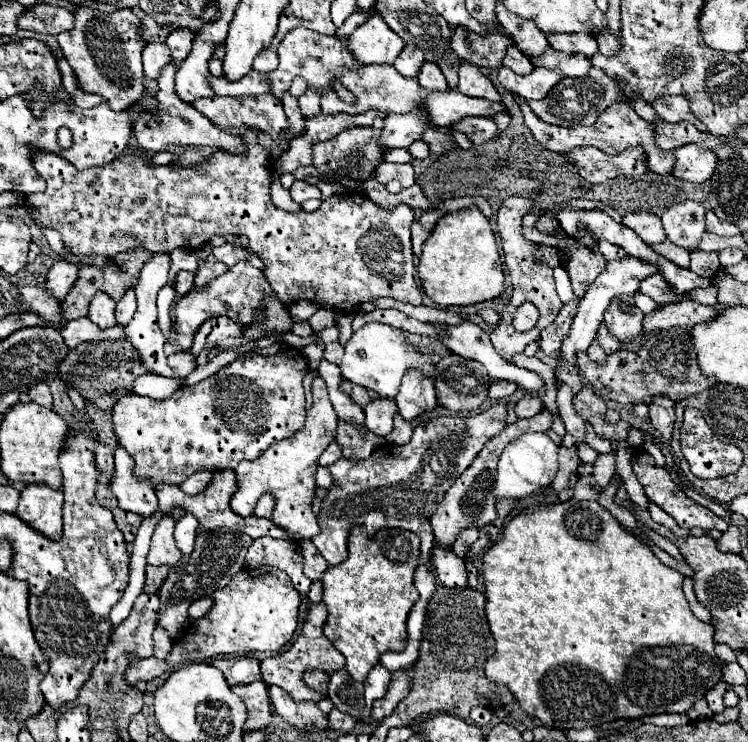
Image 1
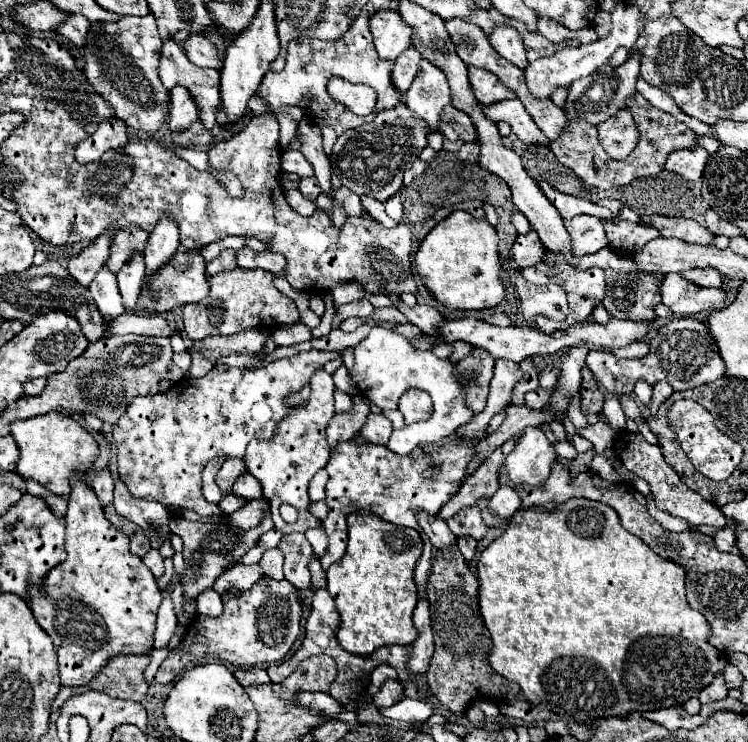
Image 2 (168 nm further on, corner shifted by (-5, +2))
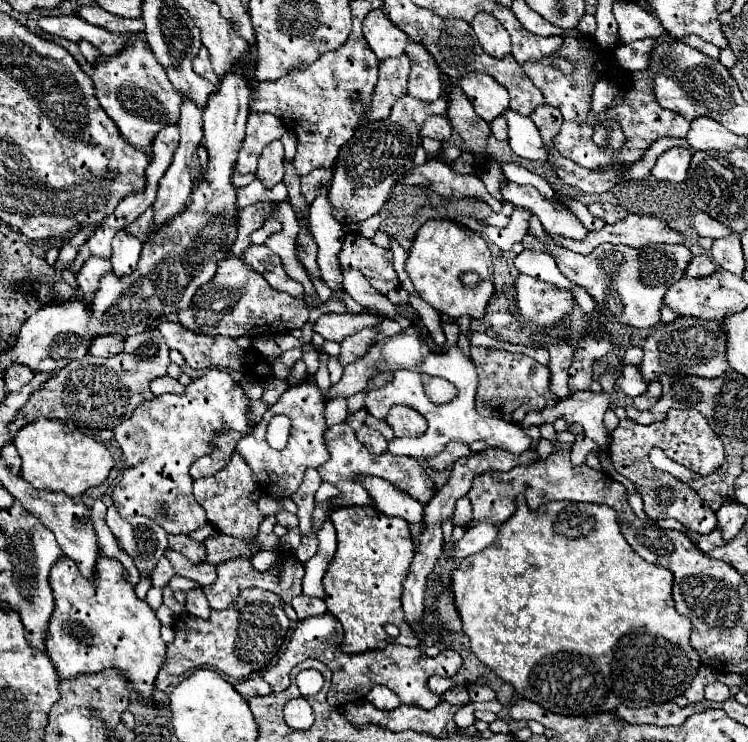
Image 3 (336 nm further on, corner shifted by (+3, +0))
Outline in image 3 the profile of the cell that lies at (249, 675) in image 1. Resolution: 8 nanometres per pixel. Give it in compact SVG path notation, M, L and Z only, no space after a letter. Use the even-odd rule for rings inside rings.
M263 677L243 679L243 681L235 683L235 689L241 693L243 699L249 699L253 695L267 695L267 693L271 693L271 687L269 687L269 683L265 683Z

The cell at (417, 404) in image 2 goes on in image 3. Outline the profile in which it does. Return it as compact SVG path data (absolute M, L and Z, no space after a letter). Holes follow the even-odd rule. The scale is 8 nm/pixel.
M395 405L385 421L393 427L395 437L417 437L425 433L427 427L425 417L419 411L409 409L407 405Z

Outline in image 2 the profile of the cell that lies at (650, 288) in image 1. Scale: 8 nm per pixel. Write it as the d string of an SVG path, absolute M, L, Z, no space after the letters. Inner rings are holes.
M669 273L661 285L661 301L675 315L695 315L705 309L717 309L725 299L725 289L699 287L681 277L681 273Z

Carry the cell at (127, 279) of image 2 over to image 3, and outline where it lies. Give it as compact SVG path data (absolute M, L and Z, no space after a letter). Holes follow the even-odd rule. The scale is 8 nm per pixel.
M119 231L113 237L111 263L113 263L113 273L117 277L125 277L125 275L131 275L135 271L141 247L143 247L143 243L137 237L127 235L123 231Z

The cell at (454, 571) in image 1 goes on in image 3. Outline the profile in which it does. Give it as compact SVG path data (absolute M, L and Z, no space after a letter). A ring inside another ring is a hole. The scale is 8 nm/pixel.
M365 477L365 487L369 487L369 495L373 495L375 507L389 515L389 517L401 517L409 525L425 525L423 523L423 505L405 495L403 491L397 491L391 487L391 483L385 483L385 479L377 477Z

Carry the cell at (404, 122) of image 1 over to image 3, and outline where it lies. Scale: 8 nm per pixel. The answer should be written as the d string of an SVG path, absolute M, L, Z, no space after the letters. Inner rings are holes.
M409 43L405 49L405 55L411 59L411 75L409 75L409 85L407 85L407 95L413 95L419 101L433 103L441 95L441 81L439 81L439 67L431 53L419 45L419 43Z

